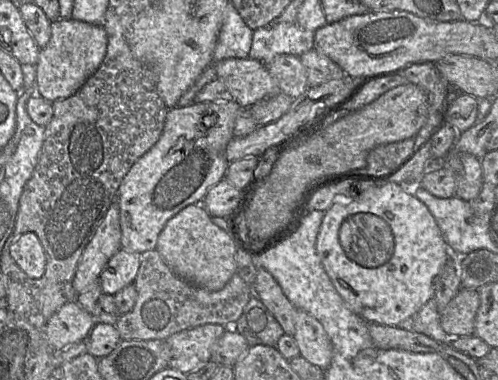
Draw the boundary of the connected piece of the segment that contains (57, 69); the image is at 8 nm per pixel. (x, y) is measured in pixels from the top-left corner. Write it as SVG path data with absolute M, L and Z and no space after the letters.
M60 18L52 21L51 38L48 44L40 49L36 64L36 87L40 97L52 103L74 95L101 65L106 54L107 44L107 34L101 25L90 24L73 18Z

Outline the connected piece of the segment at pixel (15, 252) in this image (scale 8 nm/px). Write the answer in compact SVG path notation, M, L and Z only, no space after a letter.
M32 232L22 234L10 246L10 254L30 278L38 279L45 272L45 254L40 240Z

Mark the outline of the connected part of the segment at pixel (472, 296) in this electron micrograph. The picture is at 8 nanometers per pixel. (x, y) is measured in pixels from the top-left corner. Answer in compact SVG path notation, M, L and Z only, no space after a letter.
M461 288L440 315L440 324L451 341L459 337L473 336L475 318L480 306L476 290Z

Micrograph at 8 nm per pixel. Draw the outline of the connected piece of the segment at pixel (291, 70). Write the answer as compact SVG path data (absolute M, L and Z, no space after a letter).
M281 54L265 64L281 92L299 99L308 90L306 68L300 57Z

